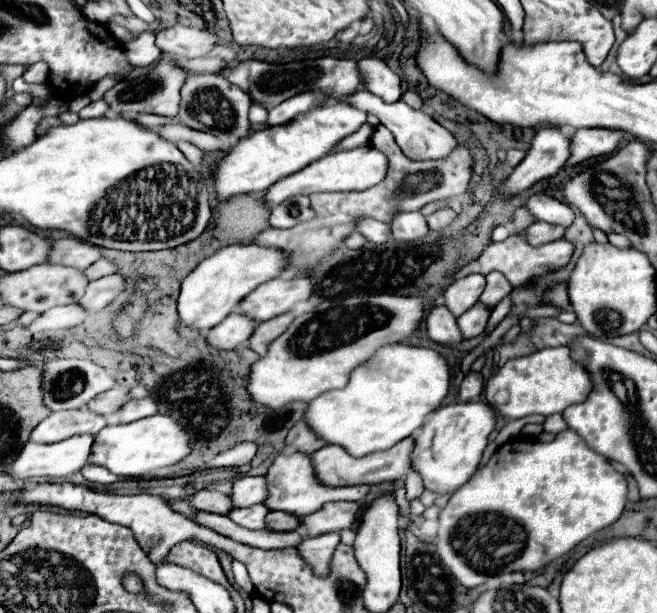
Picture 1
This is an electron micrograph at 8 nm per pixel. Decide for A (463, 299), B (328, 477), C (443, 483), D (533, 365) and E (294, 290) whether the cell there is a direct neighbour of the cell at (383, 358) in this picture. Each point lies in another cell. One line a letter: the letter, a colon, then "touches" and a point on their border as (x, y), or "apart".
A: apart
B: touches (368, 453)
C: touches (426, 417)
D: apart
E: apart

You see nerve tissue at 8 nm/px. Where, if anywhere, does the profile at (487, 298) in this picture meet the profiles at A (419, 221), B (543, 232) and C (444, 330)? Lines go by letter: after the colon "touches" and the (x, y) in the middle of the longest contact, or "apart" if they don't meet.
A: apart
B: apart
C: apart

